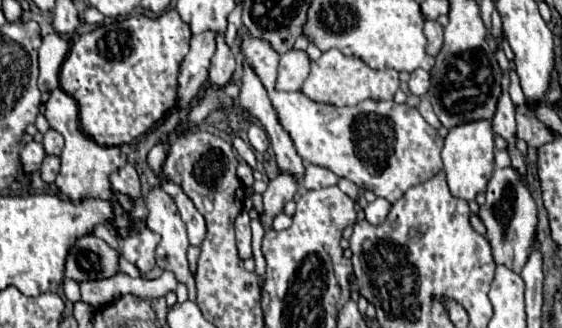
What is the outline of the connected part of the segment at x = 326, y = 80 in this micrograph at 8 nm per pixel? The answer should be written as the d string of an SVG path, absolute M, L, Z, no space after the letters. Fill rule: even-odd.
M329 49L317 61L311 63L311 73L303 83L301 91L315 103L329 103L343 107L343 105L357 105L365 99L375 99L375 101L393 99L397 89L399 89L399 73L395 69L375 71L369 69L357 57L345 57L337 49Z

